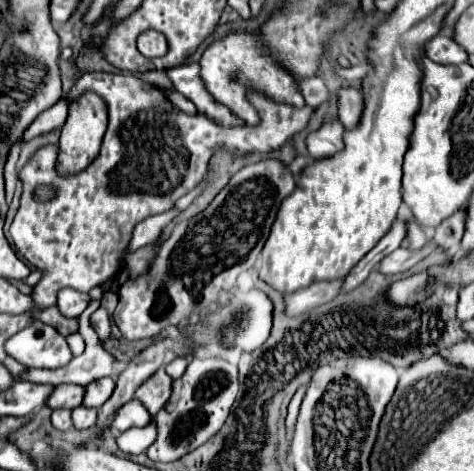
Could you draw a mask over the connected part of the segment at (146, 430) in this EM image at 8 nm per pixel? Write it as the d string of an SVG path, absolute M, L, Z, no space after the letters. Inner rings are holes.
M151 423L147 427L123 431L121 437L117 439L117 445L123 453L129 453L129 455L143 453L155 441L155 435L157 435L157 427L155 427L155 423Z

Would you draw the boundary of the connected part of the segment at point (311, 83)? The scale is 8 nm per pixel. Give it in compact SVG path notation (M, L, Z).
M313 77L313 79L303 79L301 81L301 93L305 95L305 101L311 109L321 107L323 103L329 101L331 93L327 91L327 85L323 83L323 79Z

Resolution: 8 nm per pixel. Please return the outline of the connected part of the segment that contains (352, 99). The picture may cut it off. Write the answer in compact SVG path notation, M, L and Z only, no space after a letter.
M341 89L337 91L337 105L339 105L339 121L345 129L353 129L357 119L361 119L363 111L363 95L357 89Z

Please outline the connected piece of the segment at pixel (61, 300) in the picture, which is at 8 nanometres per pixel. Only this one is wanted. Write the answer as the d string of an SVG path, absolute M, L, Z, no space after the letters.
M95 287L89 293L81 293L81 291L75 291L75 289L61 289L59 295L57 295L57 307L65 317L77 319L87 309L91 299L101 299L101 297L103 297L101 287Z

